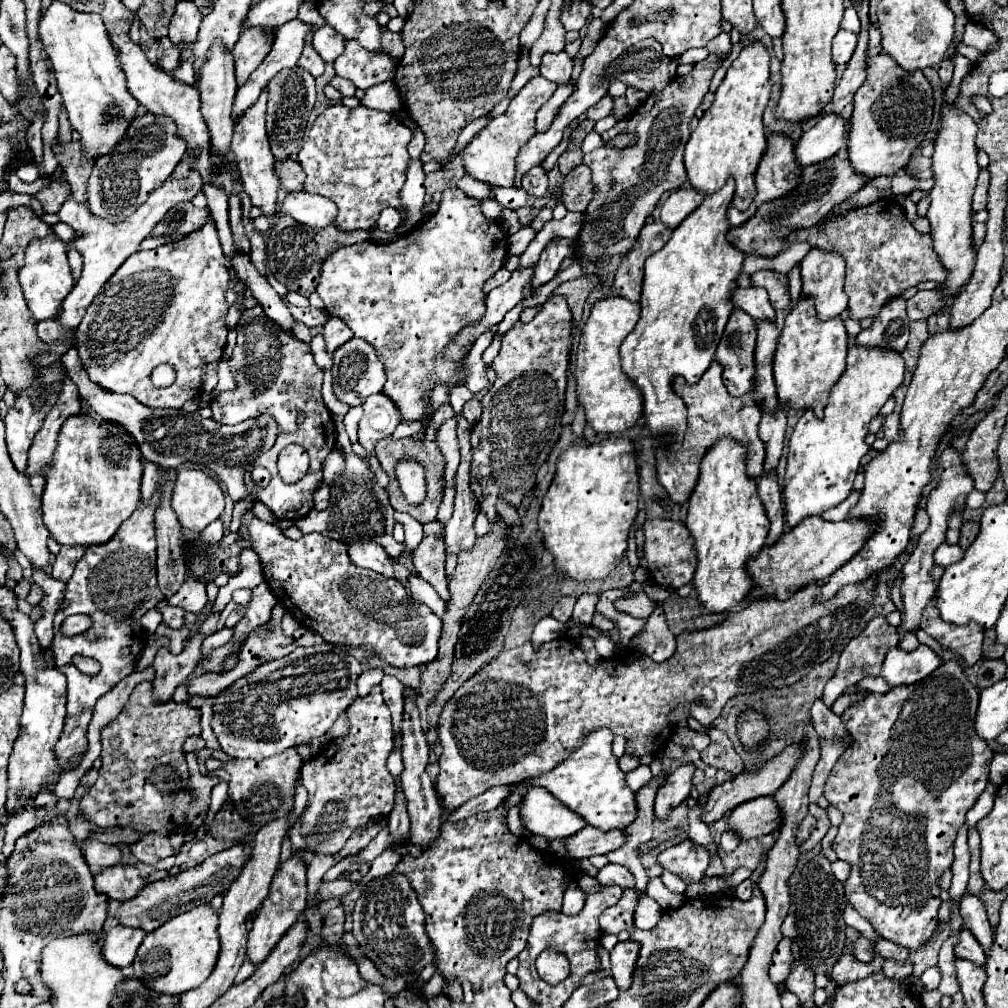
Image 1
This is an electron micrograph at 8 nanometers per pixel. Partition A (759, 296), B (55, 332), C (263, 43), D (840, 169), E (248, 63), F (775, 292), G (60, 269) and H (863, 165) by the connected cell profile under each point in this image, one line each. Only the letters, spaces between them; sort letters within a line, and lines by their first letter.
A
B
C E
D
F
G
H

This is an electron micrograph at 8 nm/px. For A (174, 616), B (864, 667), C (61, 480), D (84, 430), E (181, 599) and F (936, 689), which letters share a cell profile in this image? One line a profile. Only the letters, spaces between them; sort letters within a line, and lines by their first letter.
A
B
C D
E
F

